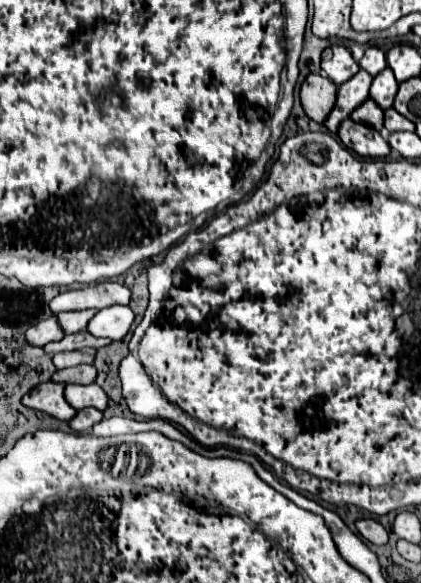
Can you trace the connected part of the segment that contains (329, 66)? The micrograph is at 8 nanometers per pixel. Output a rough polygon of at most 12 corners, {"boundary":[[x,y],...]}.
{"boundary":[[342,45],[322,53],[322,69],[336,85],[360,71]]}

